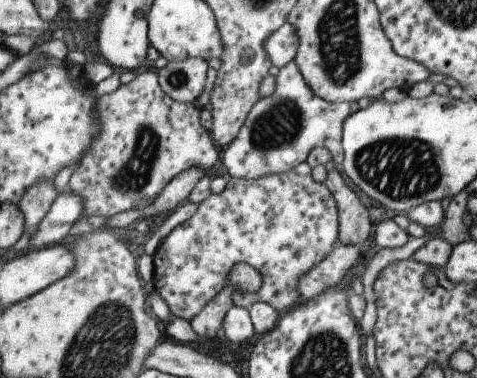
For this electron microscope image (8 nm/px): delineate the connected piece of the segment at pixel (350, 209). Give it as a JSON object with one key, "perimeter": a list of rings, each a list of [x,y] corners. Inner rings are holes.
{"perimeter":[[[331,160],[326,165],[326,169],[328,178],[325,182],[333,191],[340,207],[341,244],[366,245],[374,235],[373,221],[371,221],[371,213],[367,205],[363,209],[361,197],[349,187],[338,163]]]}

